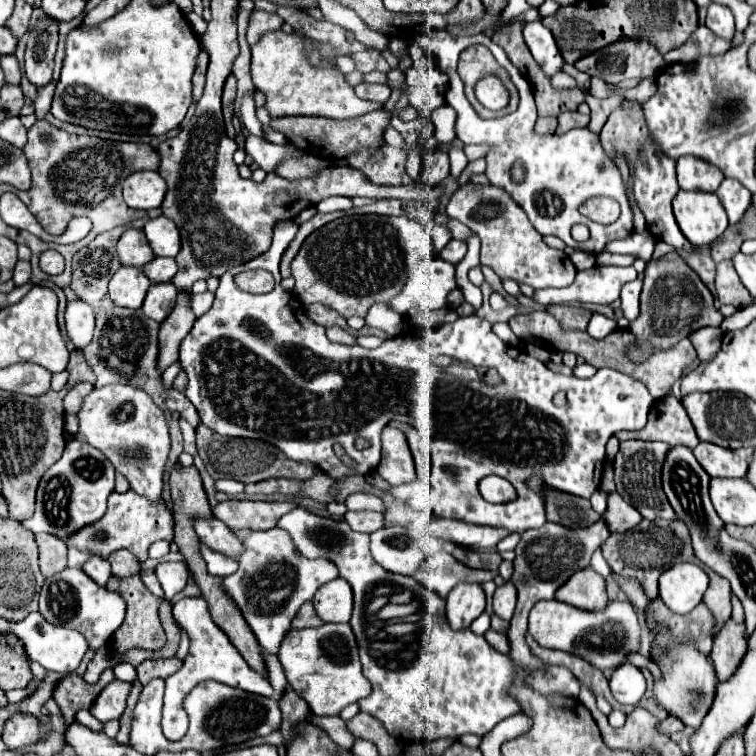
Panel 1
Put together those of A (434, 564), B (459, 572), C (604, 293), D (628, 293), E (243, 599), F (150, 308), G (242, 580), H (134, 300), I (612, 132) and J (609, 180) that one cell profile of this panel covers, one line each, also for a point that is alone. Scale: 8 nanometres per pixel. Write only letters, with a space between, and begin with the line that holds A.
A B
C
D
E G
F
H
I
J

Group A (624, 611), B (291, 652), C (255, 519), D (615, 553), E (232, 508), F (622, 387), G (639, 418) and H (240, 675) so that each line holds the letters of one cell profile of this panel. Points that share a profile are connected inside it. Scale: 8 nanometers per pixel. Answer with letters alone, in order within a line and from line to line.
A
B
C E
D
F G
H

